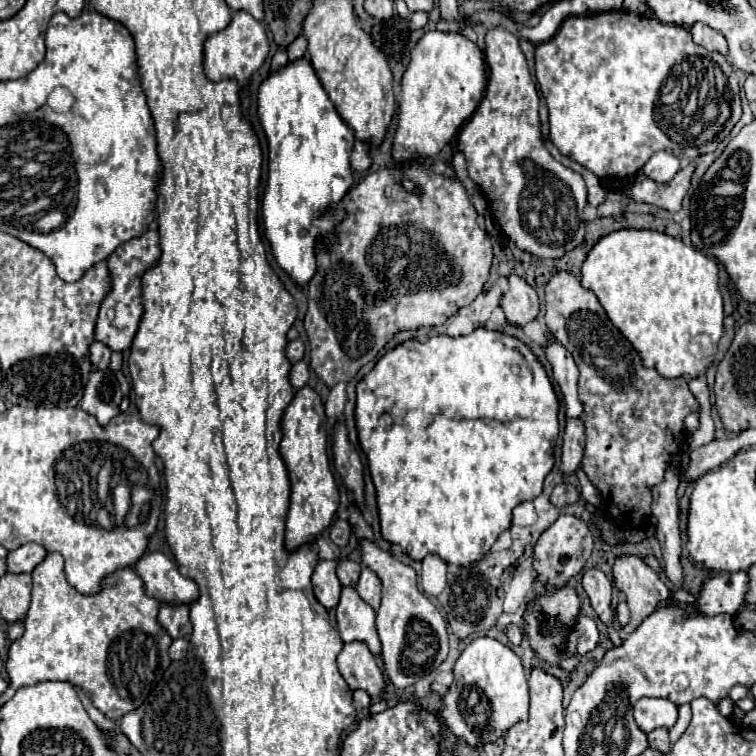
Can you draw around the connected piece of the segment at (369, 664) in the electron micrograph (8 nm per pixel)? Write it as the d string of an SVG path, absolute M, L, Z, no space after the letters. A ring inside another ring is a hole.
M349 642L337 656L337 666L351 690L367 690L369 696L379 696L385 690L385 680L375 656L363 642Z

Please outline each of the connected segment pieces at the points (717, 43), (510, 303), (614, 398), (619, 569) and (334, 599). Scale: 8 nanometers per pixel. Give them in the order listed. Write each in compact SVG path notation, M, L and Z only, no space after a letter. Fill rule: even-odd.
M697 22L697 24L693 24L691 34L693 34L695 44L699 44L711 52L721 52L723 56L727 56L727 40L717 30Z
M509 276L509 290L501 298L501 308L511 324L523 326L537 318L539 314L539 298L537 292L519 276Z
M557 272L557 274L547 282L547 286L545 286L545 306L547 306L545 322L547 322L549 332L553 334L553 338L555 338L561 346L565 346L565 348L571 352L571 356L573 356L573 360L575 360L579 372L581 372L581 376L579 376L579 398L581 398L581 402L583 402L583 406L585 406L585 412L583 412L581 420L583 420L583 424L585 424L585 434L587 434L587 446L585 446L585 454L583 454L583 470L585 470L585 474L589 476L589 480L595 484L595 488L599 490L601 498L605 500L603 504L607 506L609 514L611 514L617 522L621 522L621 524L627 526L627 528L643 528L643 526L649 524L649 516L651 516L651 488L663 480L663 472L665 472L667 464L673 460L675 454L679 454L679 452L683 450L683 446L685 446L683 418L685 418L687 414L691 414L691 412L699 412L699 402L697 402L697 398L691 394L691 390L689 390L685 378L671 378L671 380L669 380L669 378L659 376L655 368L645 368L645 366L643 366L643 362L641 362L639 354L633 350L631 342L629 342L629 340L613 326L613 322L607 318L607 314L605 314L605 310L603 310L603 306L599 304L597 296L595 296L591 290L585 290L585 288L581 286L579 278L575 278L573 274L569 274L569 272Z
M635 554L615 558L613 582L627 596L627 606L631 610L631 620L623 628L625 634L633 632L645 620L645 616L655 610L657 602L669 597L669 591L666 591L666 585L659 580L657 572L653 572Z
M337 558L335 560L321 560L313 572L313 588L315 588L315 598L327 608L331 610L333 606L337 606L339 602L339 594L341 594L341 584L339 578L335 574L335 566L337 566Z

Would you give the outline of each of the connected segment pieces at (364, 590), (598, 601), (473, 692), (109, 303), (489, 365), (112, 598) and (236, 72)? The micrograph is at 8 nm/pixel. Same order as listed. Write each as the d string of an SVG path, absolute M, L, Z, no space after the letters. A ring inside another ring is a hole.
M363 568L361 578L359 578L359 582L357 582L355 588L357 588L359 596L361 596L369 606L373 606L375 610L379 608L379 602L381 602L381 580L379 580L379 576L377 576L373 570Z
M591 568L591 570L585 570L585 574L583 574L583 588L585 588L585 592L587 592L589 600L591 600L591 606L599 614L599 618L609 626L611 642L615 646L621 644L621 638L613 628L613 610L609 608L609 604L611 604L611 588L613 588L611 580L601 570Z
M483 636L471 640L453 668L455 680L443 698L441 718L449 730L471 746L493 742L519 720L527 720L529 688L519 656L503 642Z
M147 230L143 236L139 236L137 240L131 238L131 242L125 242L123 246L119 246L119 250L115 250L115 254L109 256L109 270L111 270L113 286L101 304L99 318L95 324L95 340L107 344L111 350L123 352L131 346L133 336L141 322L141 314L143 314L141 276L145 270L149 270L151 266L157 264L159 254L161 254L159 234L155 230Z
M479 326L469 336L453 338L447 334L435 334L435 336L429 336L425 342L405 340L405 342L397 344L395 348L387 350L377 360L373 370L359 380L357 404L355 404L355 426L357 426L357 434L359 434L359 444L369 462L369 472L371 472L373 484L377 488L377 504L379 504L379 520L381 520L383 538L389 540L391 544L399 544L403 548L403 552L407 552L413 560L423 560L431 552L437 552L445 562L455 564L455 566L467 566L471 562L481 560L483 554L489 552L493 542L499 538L499 534L511 526L513 508L517 504L521 504L525 500L533 500L541 494L543 480L551 472L553 462L555 462L553 448L555 448L555 442L559 436L557 414L559 414L559 398L555 394L555 388L553 388L543 364L537 360L537 356L531 352L531 348L527 348L521 340L517 340L505 332L495 332L495 330L487 330L487 328ZM435 414L451 414L453 418L461 418L461 420L447 420L447 418L435 416ZM483 464L487 466L487 472L475 472Z
M55 552L49 554L33 570L31 576L33 596L23 620L25 632L11 644L5 666L10 682L7 692L13 695L19 686L31 686L43 680L67 680L79 686L91 698L93 706L111 720L119 720L127 712L139 708L143 698L151 692L155 682L171 664L167 648L173 642L171 636L157 622L161 604L145 594L143 580L131 568L123 568L119 570L117 580L113 584L107 584L101 594L83 596L65 580L63 556Z
M239 10L239 12L233 12L231 24L225 30L207 38L207 42L205 42L205 74L213 82L219 82L225 78L235 78L235 80L243 82L255 70L261 68L267 54L269 54L269 38L267 38L263 24L255 18L251 18L251 14Z

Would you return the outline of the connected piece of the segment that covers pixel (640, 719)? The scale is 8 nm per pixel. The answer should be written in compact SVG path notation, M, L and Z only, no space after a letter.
M641 698L635 704L635 720L647 734L655 728L673 728L677 722L677 704L667 698Z

